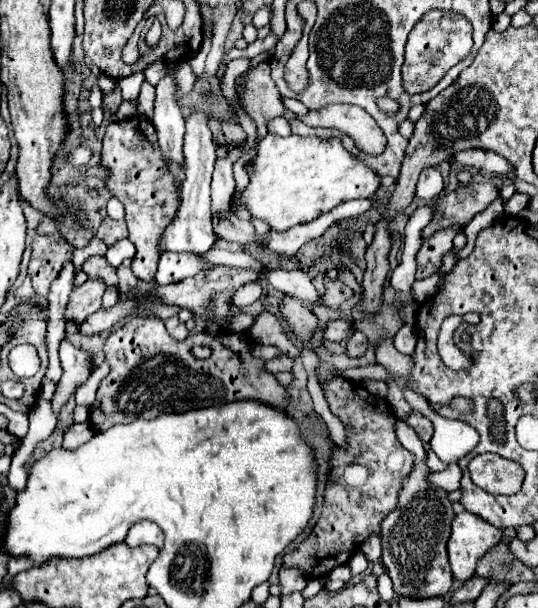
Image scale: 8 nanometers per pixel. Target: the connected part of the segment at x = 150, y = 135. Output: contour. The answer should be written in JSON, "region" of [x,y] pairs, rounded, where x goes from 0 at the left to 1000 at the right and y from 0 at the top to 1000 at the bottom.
{"region":[[[249,191],[223,204],[201,204],[190,227],[190,257],[186,273],[201,276],[204,289],[193,296],[197,309],[216,322],[234,342],[238,365],[238,395],[253,405],[253,424],[245,431],[249,451],[286,470],[286,451],[297,428],[294,401],[301,395],[305,375],[327,355],[335,336],[331,313],[320,299],[320,289],[309,283],[309,266],[297,257],[297,240],[290,234],[290,214],[279,197]]]}

